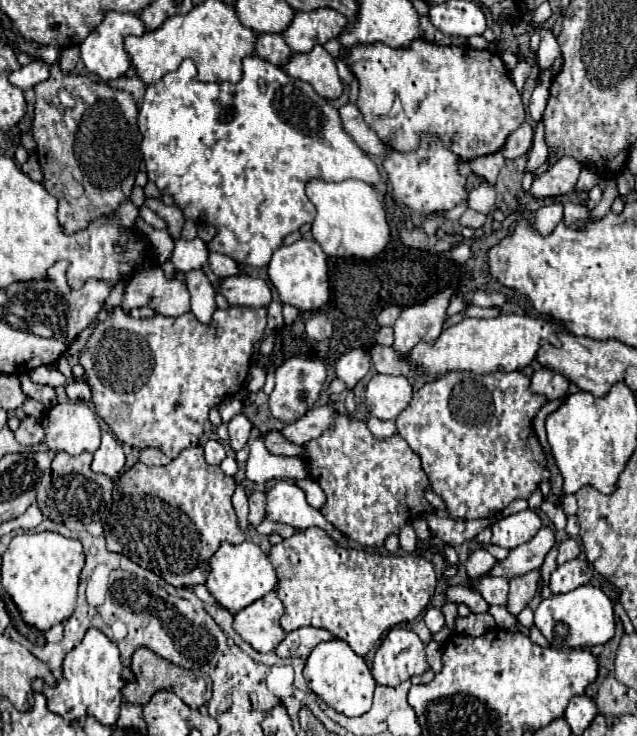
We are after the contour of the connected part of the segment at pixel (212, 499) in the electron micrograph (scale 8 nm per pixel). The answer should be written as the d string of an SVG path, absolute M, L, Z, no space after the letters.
M202 446L188 448L176 460L166 466L146 466L136 462L132 468L120 474L114 482L112 508L104 522L104 538L108 542L110 552L128 554L138 566L148 568L156 574L156 566L160 578L164 578L172 586L194 586L206 582L206 564L210 556L218 550L218 544L230 542L240 544L246 540L246 534L238 528L238 520L232 508L232 494L236 490L236 482L232 476L226 476L220 466L210 466L204 460Z

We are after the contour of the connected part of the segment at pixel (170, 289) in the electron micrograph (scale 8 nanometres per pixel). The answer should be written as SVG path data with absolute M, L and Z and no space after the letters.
M162 266L140 270L128 284L128 298L124 296L124 312L132 308L152 308L160 316L182 316L190 310L190 292L178 278L168 278Z

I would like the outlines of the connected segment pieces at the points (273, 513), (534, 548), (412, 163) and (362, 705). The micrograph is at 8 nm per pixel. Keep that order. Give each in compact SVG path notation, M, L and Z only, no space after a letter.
M280 480L266 492L266 518L272 522L290 524L296 530L316 526L332 538L336 534L336 528L320 514L320 510L314 510L306 502L304 492L292 480Z
M542 526L532 540L512 548L504 560L498 560L496 566L488 572L488 576L504 576L508 580L516 576L524 576L526 572L542 566L544 556L554 544L556 544L554 532Z
M430 136L422 138L416 152L398 152L388 148L388 156L384 158L384 170L388 172L394 198L418 212L452 210L458 202L468 198L468 192L464 188L466 178L458 174L458 164L458 156L454 156L454 152L450 152Z
M332 638L318 644L306 658L304 680L314 694L318 694L328 706L344 716L362 716L372 706L376 680L372 678L372 672L366 666L364 658L360 658L344 640Z

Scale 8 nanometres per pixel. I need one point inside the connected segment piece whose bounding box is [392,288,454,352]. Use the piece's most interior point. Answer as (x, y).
(423, 321)

